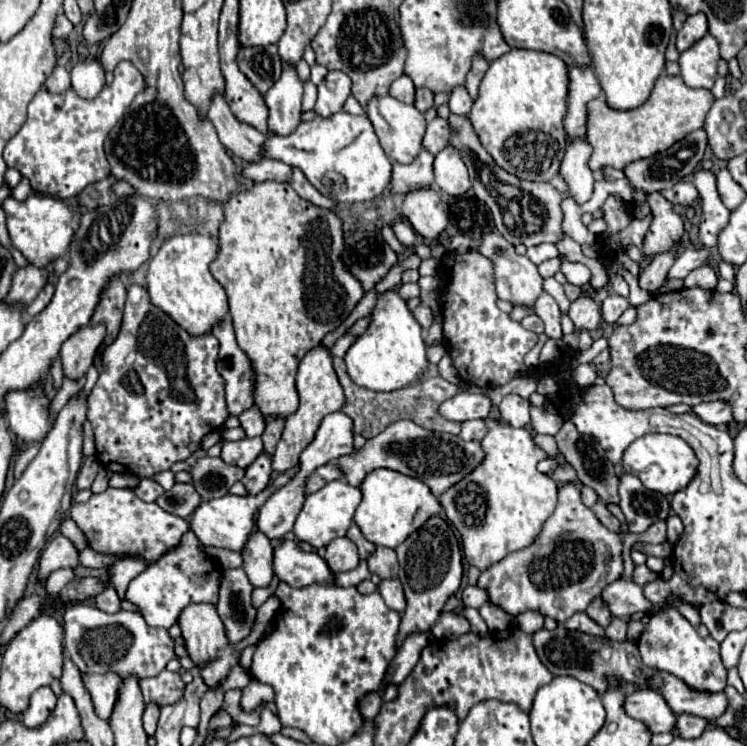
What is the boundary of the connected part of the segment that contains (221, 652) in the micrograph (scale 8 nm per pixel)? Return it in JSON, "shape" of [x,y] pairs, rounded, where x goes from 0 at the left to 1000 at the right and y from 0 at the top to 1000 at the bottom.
{"shape":[[[363,799],[344,820],[341,826],[341,834],[339,834],[339,842],[333,847],[331,855],[325,855],[323,861],[317,863],[309,863],[307,855],[304,855],[304,847],[301,847],[301,836],[296,834],[290,818],[285,810],[256,810],[250,812],[242,826],[240,826],[240,842],[245,847],[245,855],[248,855],[248,863],[250,863],[250,874],[258,885],[261,893],[266,893],[266,901],[269,901],[269,909],[272,914],[282,922],[282,925],[290,925],[296,920],[296,914],[304,912],[307,901],[312,893],[320,890],[320,882],[323,882],[323,874],[336,866],[339,861],[347,861],[349,850],[355,847],[355,842],[363,836],[368,820],[373,818],[373,804],[368,799]]]}

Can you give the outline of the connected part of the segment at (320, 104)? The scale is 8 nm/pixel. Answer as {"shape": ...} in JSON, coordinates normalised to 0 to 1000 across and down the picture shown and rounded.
{"shape":[[[440,97],[427,113],[427,131],[422,139],[422,153],[438,158],[459,147],[462,134],[470,126],[470,107],[462,97]]]}

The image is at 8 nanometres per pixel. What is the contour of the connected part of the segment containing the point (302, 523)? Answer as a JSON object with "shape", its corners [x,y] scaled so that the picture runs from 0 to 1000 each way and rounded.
{"shape":[[[446,643],[443,649],[432,651],[430,657],[414,662],[408,670],[408,678],[392,705],[398,724],[414,727],[419,735],[430,735],[430,732],[438,732],[443,724],[462,718],[467,705],[473,702],[473,692],[475,692],[478,678],[483,676],[483,670],[486,670],[483,657],[470,651],[465,643]]]}

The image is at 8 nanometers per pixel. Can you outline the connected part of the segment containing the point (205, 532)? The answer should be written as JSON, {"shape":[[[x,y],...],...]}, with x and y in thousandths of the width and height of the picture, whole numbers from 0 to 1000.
{"shape":[[[390,627],[382,635],[373,635],[368,641],[368,646],[363,651],[357,651],[347,665],[312,665],[312,662],[304,662],[299,668],[288,668],[288,670],[269,673],[269,678],[258,686],[258,692],[253,697],[256,710],[264,716],[264,721],[274,732],[304,735],[304,737],[312,737],[312,740],[320,740],[323,743],[328,737],[333,721],[336,721],[339,708],[341,708],[341,689],[347,684],[347,676],[352,676],[373,651],[384,649],[384,643],[390,643],[392,635],[395,635],[395,627]]]}

